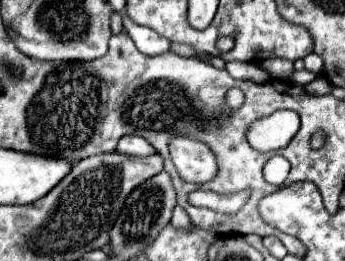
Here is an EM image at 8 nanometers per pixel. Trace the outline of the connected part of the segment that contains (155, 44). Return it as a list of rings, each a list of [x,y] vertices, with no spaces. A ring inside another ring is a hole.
[[[123,19],[123,27],[127,29],[129,37],[133,39],[135,47],[143,53],[143,55],[149,55],[149,57],[155,57],[155,55],[163,55],[167,51],[171,51],[171,43],[157,35],[153,29],[145,29],[141,25],[135,25],[131,19]]]

